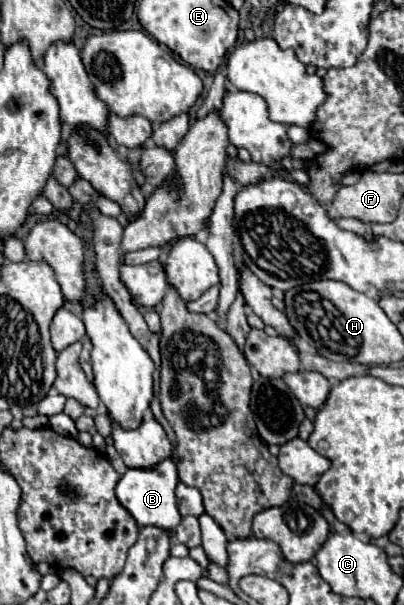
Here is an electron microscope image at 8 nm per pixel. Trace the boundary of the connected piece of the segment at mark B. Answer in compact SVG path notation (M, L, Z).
M164 458L152 468L128 468L120 482L116 484L116 496L120 504L134 516L138 526L160 526L174 534L174 528L182 520L174 494L176 484L178 484L176 464L172 458Z

